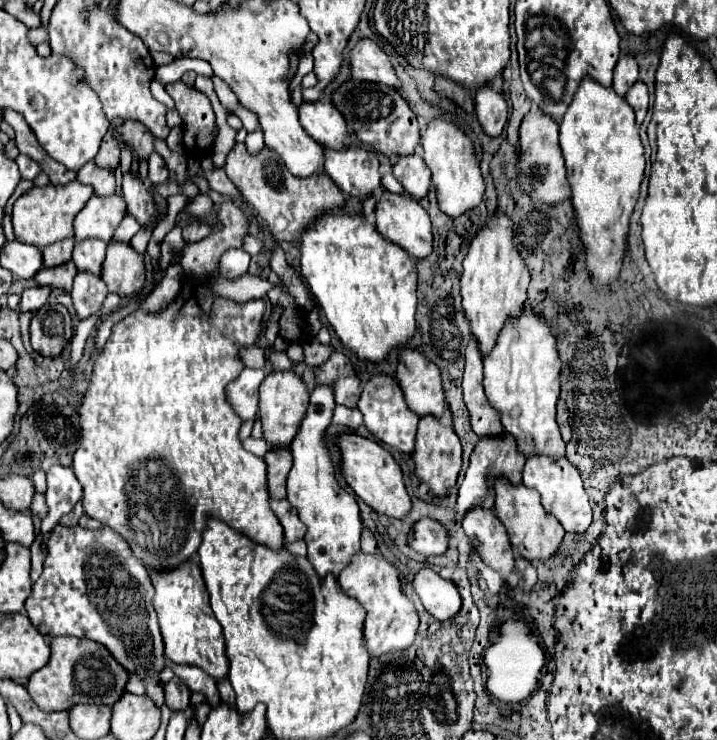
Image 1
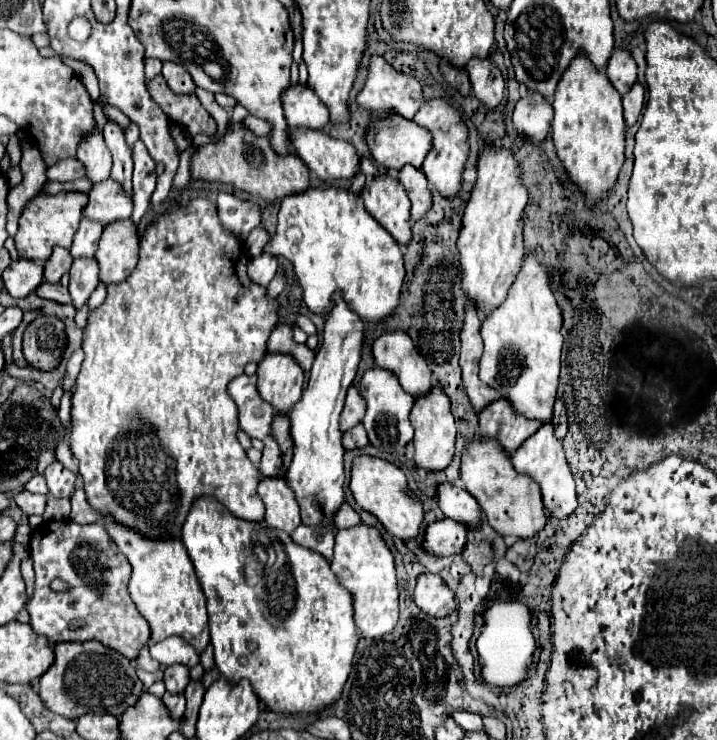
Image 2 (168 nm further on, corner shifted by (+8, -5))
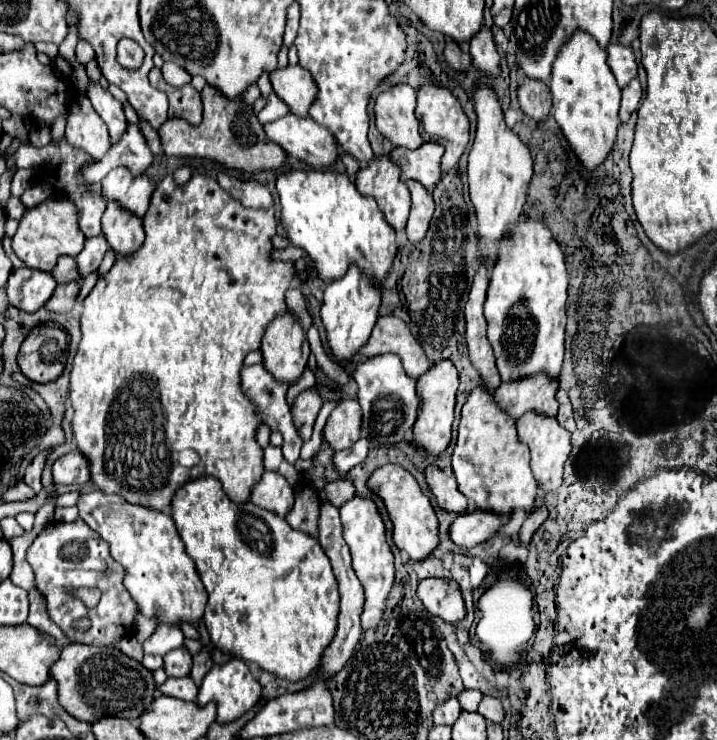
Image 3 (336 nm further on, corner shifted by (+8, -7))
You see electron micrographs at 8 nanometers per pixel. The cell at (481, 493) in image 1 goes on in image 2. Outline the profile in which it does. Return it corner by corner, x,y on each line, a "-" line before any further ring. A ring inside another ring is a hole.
505,398
489,404
479,414
479,436
495,438
509,456
539,428
541,422
517,416

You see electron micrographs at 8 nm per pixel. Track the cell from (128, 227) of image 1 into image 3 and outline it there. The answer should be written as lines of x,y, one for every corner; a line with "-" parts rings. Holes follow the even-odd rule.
129,124
125,134
119,138
119,142
115,142
109,152
105,154
103,160
83,168
83,176
87,178
89,184
101,182
101,178
105,176
105,172
117,168
117,166
125,166
131,170
131,174
143,174
153,162
153,154
139,130
137,124

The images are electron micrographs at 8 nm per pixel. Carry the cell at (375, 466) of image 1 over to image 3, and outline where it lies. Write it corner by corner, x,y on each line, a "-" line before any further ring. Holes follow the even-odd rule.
387,464
373,472
369,488
373,488
373,492
377,492
387,506
389,518
393,522
393,540
397,548
407,552
411,560
429,558
431,552
439,546
439,520
429,502
429,496
421,492
417,480
405,468
397,464

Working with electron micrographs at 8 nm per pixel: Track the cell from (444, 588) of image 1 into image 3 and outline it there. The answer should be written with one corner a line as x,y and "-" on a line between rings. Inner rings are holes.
425,578
417,590
423,606
449,624
457,624
465,618
465,604
459,592
459,584
447,578

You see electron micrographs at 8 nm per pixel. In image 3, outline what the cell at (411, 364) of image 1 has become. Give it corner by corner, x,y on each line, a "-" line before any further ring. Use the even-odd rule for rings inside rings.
379,316
369,342
359,350
359,354
365,358
387,354
387,352
397,354
403,360
407,374
413,378
419,378
429,368
421,344
415,340
407,324
397,316

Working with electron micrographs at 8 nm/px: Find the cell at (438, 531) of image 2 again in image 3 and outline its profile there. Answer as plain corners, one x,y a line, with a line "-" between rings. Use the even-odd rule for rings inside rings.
473,510
451,524
451,540
457,546
477,546
497,534
511,520
511,514
493,514
491,510

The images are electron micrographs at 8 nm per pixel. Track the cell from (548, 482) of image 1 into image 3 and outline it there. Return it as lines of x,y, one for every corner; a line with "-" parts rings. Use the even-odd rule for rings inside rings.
535,410
525,412
517,420
517,430
519,430
519,438
523,442
527,442
529,450
531,450
531,468
533,468
533,474
535,474
539,486
545,492
551,492
551,490
559,488
561,482
563,482
563,464
565,464
565,460
571,452
571,432
561,428
557,418
537,414

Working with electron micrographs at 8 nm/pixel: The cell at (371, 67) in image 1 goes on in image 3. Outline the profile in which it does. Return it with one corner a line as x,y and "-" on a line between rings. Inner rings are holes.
399,84
383,92
375,102
375,126
393,146
417,150
423,144
415,118
415,88

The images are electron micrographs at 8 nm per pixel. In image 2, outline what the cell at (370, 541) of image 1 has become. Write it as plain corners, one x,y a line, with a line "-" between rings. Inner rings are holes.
345,502
343,508
335,514
335,518
337,518
337,528
353,528
353,526
359,526
359,522
361,522
359,514
357,514
347,502

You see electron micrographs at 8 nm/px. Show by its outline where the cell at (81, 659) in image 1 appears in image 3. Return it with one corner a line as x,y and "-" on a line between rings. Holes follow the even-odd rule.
67,644
61,650
59,660
53,664
51,676
59,684
61,706
77,720
85,720
91,724
107,716
131,720
141,718
155,696
153,672
113,646

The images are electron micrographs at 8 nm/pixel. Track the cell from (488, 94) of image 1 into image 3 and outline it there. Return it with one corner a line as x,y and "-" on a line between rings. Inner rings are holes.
481,28
471,40
469,40
469,52
473,58
473,64
481,68
487,74
499,74
499,54
495,50
493,34
489,28

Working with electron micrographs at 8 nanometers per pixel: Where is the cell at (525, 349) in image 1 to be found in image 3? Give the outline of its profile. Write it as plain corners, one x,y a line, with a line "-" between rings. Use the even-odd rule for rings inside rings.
523,214
521,222
513,226
513,232
515,234
509,234
509,246
501,246
497,266
493,266
491,272
485,302
487,338
495,350
503,382
519,380
541,370
549,372
549,376
559,376
569,286
565,256
551,230
527,214

